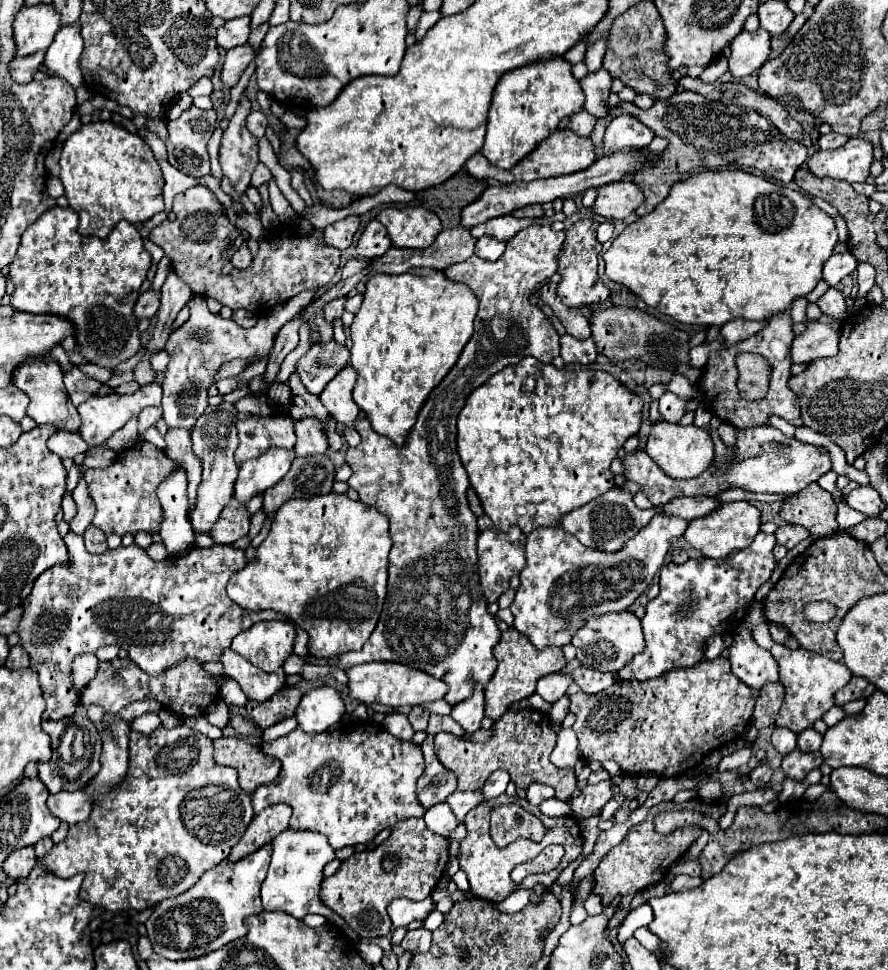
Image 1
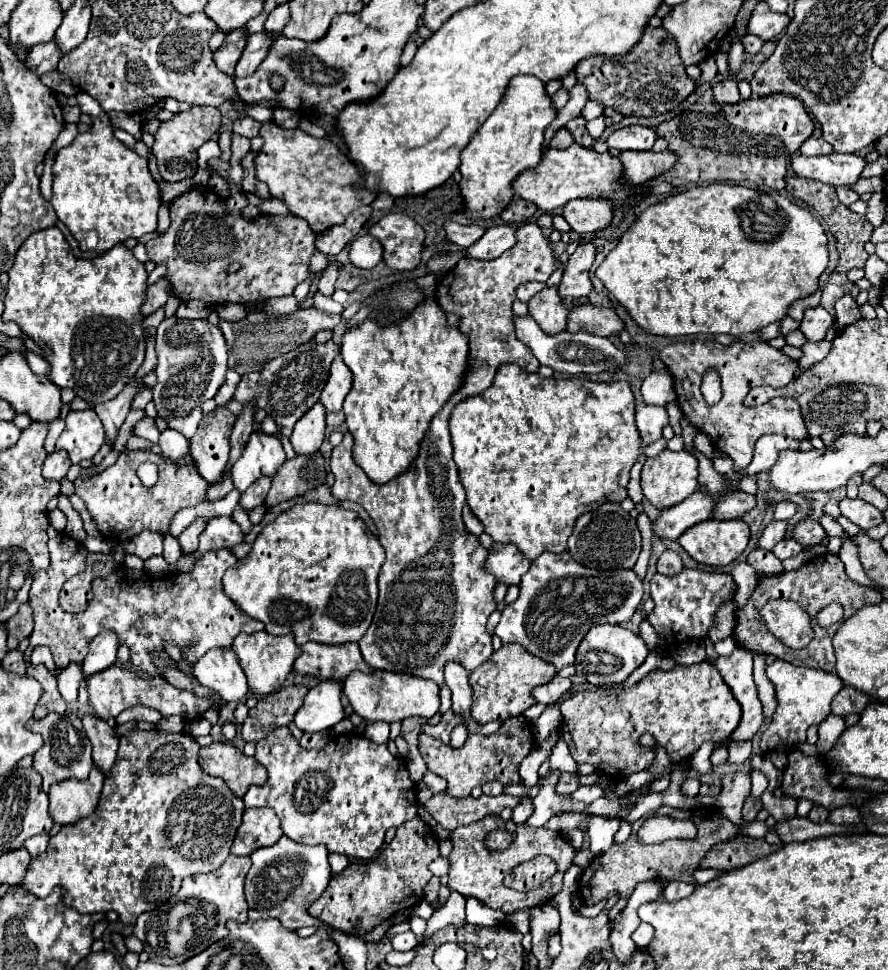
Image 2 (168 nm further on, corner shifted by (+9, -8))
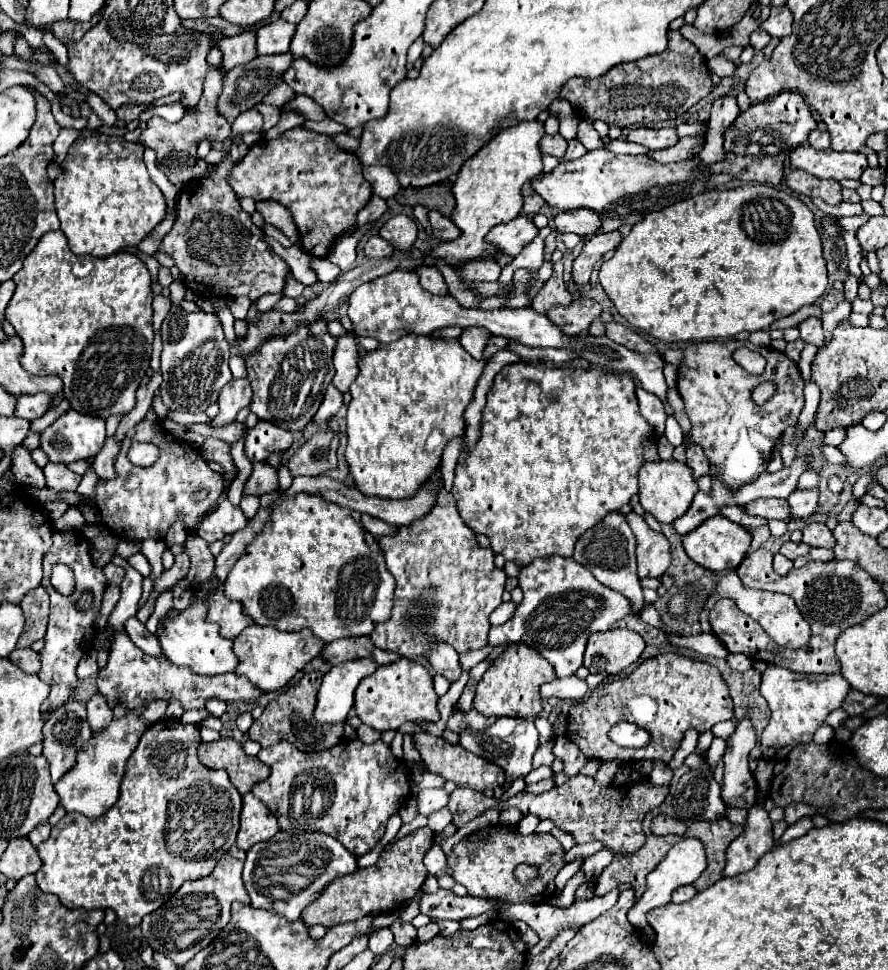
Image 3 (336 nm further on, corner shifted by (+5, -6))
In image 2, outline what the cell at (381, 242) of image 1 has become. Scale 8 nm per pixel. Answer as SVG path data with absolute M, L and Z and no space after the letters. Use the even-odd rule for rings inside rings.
M370 234L358 236L350 246L350 262L356 268L374 268L382 260L382 246Z

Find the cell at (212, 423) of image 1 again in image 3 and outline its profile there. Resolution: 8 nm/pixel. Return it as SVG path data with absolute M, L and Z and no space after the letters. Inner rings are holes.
M232 378L232 384L228 384L228 388L222 388L222 392L218 396L220 414L216 418L212 418L208 422L208 426L222 428L222 426L232 424L236 420L236 414L240 412L240 408L248 406L250 400L252 400L252 388L250 388L248 380Z

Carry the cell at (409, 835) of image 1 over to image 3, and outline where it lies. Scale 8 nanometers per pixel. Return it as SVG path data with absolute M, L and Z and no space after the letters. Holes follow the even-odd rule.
M428 826L418 828L410 832L406 838L386 848L374 866L336 878L332 884L328 884L328 888L324 888L322 896L304 910L304 916L302 916L304 924L306 926L322 924L330 928L336 924L344 924L344 922L334 922L334 920L352 922L372 912L396 912L404 908L416 896L416 892L422 888L428 876L428 870L422 860L432 844L434 844L434 832Z

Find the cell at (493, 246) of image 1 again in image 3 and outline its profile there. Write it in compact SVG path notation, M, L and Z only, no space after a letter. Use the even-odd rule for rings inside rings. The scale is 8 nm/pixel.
M520 214L514 220L492 228L486 236L486 242L514 258L524 250L524 246L528 246L536 238L536 234L538 228L532 224L532 220Z

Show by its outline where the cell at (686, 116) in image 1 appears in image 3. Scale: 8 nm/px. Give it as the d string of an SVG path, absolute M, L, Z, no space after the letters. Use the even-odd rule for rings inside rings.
M780 92L776 96L770 96L764 102L752 104L746 112L740 112L734 124L726 128L724 158L708 166L708 174L730 174L744 182L762 182L778 186L784 178L786 148L790 154L794 148L804 144L810 132L816 128L818 124L800 94Z

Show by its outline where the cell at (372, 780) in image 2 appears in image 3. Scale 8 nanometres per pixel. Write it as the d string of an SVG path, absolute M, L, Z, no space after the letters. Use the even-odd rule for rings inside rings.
M280 740L274 746L262 748L258 752L258 760L270 766L270 776L258 782L252 788L252 794L260 798L278 818L280 828L284 832L320 832L340 840L354 856L368 854L384 836L386 822L392 814L396 814L404 802L410 798L410 768L404 760L398 760L392 754L390 744L378 740L374 744L364 744L362 740L340 742L334 748L322 752L300 752L288 740Z

